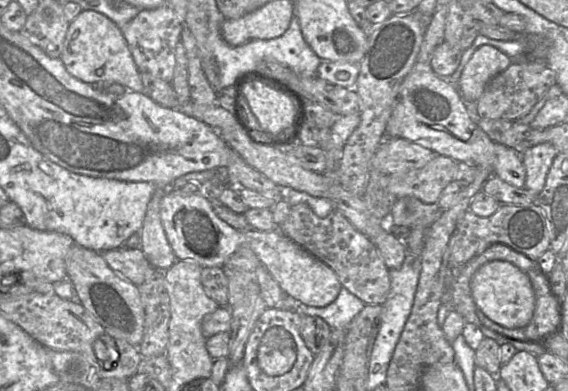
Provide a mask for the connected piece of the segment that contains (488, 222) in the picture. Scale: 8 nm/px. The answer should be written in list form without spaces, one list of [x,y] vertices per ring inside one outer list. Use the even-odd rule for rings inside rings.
[[[501,204],[491,216],[483,218],[467,210],[452,235],[449,243],[449,268],[459,267],[484,252],[492,244],[501,243],[537,261],[550,249],[548,222],[544,211],[537,204]]]

